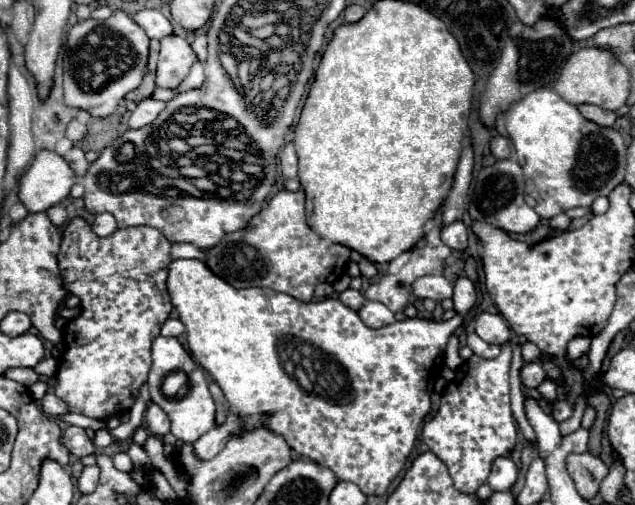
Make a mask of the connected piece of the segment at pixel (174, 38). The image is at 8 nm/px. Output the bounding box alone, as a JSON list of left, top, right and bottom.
[156,35,198,89]

